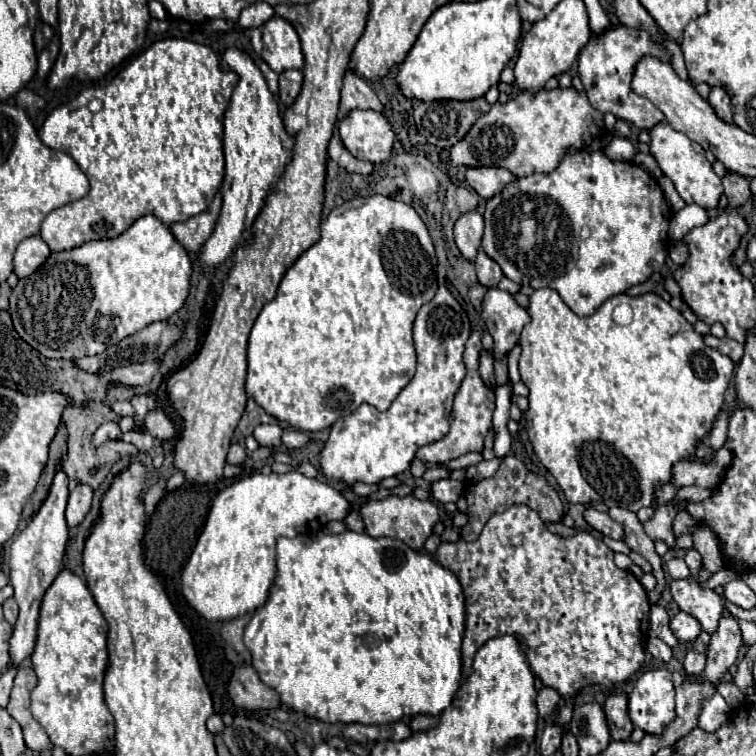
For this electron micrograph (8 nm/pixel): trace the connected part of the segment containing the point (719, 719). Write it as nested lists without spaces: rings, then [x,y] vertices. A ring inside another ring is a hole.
[[[713,694],[703,704],[703,712],[699,716],[699,728],[707,730],[707,732],[715,732],[721,724],[725,724],[727,718],[729,718],[727,702],[723,700],[721,694]]]

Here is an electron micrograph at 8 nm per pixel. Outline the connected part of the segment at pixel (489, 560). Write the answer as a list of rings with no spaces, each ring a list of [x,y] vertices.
[[[511,506],[501,514],[495,514],[487,520],[487,524],[483,526],[483,532],[479,534],[479,538],[475,542],[465,542],[463,538],[459,538],[457,542],[443,542],[437,552],[435,552],[435,560],[451,570],[465,594],[465,612],[467,612],[467,620],[465,620],[465,636],[463,636],[463,680],[467,680],[467,676],[471,674],[471,664],[473,664],[473,656],[475,652],[489,640],[495,638],[497,634],[513,634],[527,658],[527,664],[531,668],[531,672],[541,678],[543,686],[549,686],[553,690],[557,690],[563,698],[573,698],[581,688],[591,686],[591,684],[615,684],[615,682],[623,682],[627,680],[631,674],[635,674],[641,664],[645,662],[645,642],[647,642],[647,632],[649,632],[649,598],[645,588],[639,584],[639,580],[629,572],[629,570],[621,570],[615,566],[613,562],[613,550],[605,546],[603,540],[597,540],[593,534],[589,532],[575,532],[569,538],[551,534],[543,520],[537,516],[537,512],[533,512],[527,506]]]

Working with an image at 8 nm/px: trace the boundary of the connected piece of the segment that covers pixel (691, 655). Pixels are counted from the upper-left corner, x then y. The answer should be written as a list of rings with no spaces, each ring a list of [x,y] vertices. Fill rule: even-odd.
[[[687,652],[685,660],[683,660],[683,670],[685,674],[691,674],[691,676],[699,676],[705,668],[705,654],[699,654],[699,652]]]

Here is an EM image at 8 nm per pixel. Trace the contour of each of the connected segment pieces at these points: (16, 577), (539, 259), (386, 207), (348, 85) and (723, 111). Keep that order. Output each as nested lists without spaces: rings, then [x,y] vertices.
[[[59,470],[51,484],[49,496],[27,524],[27,528],[13,540],[11,544],[11,586],[15,588],[15,600],[19,604],[19,618],[13,628],[11,636],[11,664],[19,664],[27,656],[31,656],[37,638],[37,624],[39,624],[39,606],[43,600],[45,590],[51,586],[55,576],[63,568],[63,554],[67,546],[67,522],[65,522],[65,498],[67,498],[67,476]]]
[[[603,150],[565,154],[559,166],[549,174],[513,178],[503,192],[485,202],[483,218],[485,232],[481,248],[501,266],[503,274],[517,284],[557,290],[577,316],[591,316],[605,300],[623,294],[631,286],[643,284],[651,274],[659,272],[667,260],[671,208],[665,202],[657,180],[639,164],[615,162],[607,158]]]
[[[369,196],[366,198],[354,198],[346,201],[343,206],[337,206],[331,210],[331,214],[321,222],[321,240],[307,248],[295,264],[285,272],[277,296],[263,306],[259,312],[251,334],[249,334],[249,348],[247,348],[247,382],[245,390],[247,394],[273,418],[287,422],[289,426],[303,430],[303,432],[317,432],[323,428],[329,428],[339,416],[355,412],[363,402],[375,406],[377,410],[387,410],[395,396],[409,384],[409,380],[415,374],[417,366],[417,352],[413,346],[413,322],[423,304],[427,304],[435,292],[437,292],[437,278],[435,278],[435,248],[429,238],[429,232],[419,218],[419,214],[413,210],[413,206],[387,198],[387,196]]]
[[[347,72],[341,88],[341,114],[347,114],[349,110],[375,110],[383,112],[383,104],[379,102],[377,94],[369,88],[369,84],[359,78],[355,72]]]
[[[719,86],[711,88],[709,104],[713,106],[715,114],[717,114],[721,120],[727,120],[727,124],[731,122],[731,116],[733,116],[733,110],[731,110],[731,98],[729,98],[729,94],[727,94],[723,88],[719,88]]]

